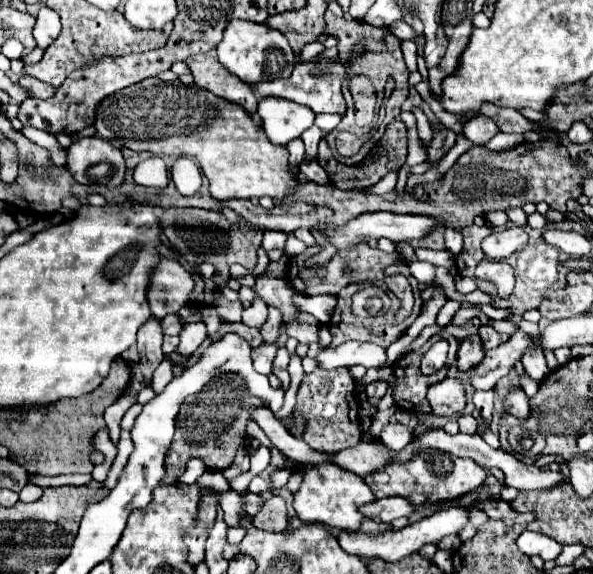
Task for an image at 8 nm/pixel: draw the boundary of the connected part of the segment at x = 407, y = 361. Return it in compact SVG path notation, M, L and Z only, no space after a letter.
M429 343L423 345L421 349L417 349L417 351L411 351L411 353L403 355L393 365L393 373L397 377L397 387L393 389L395 403L397 405L407 405L407 407L411 407L415 411L423 411L423 413L429 413L431 411L429 401L425 399L427 389L433 383L437 383L437 381L443 379L441 375L425 377L419 371L419 361L421 361L421 357L423 357L423 353L427 349L429 349Z

